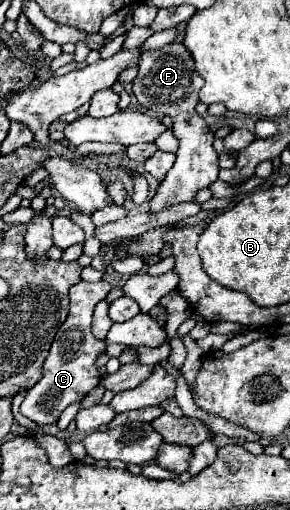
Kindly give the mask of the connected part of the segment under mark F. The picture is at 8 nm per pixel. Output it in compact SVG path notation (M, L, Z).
M171 42L159 50L143 52L139 58L139 74L133 80L133 94L141 106L147 109L155 108L155 112L171 116L173 134L179 140L177 160L167 172L167 178L159 184L157 194L149 200L151 214L157 214L171 206L193 202L197 190L217 180L219 154L213 150L213 134L205 120L195 112L195 106L199 104L197 92L201 86L203 78L195 72L191 54L183 48L181 42Z

